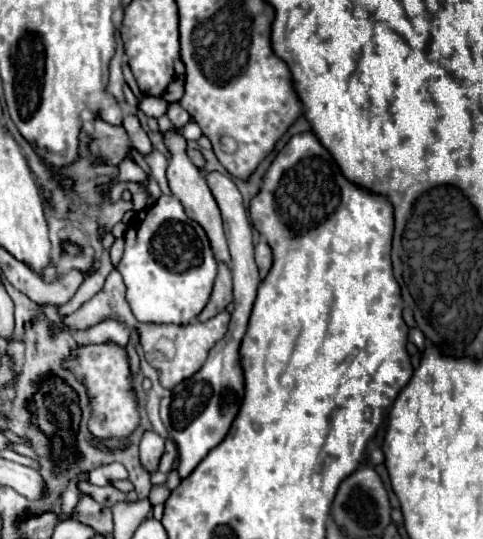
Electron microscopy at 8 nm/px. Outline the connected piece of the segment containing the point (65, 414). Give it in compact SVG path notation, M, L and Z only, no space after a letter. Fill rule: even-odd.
M50 373L38 381L38 391L26 399L26 409L32 415L30 423L36 425L46 435L46 439L50 439L52 461L58 465L64 461L76 463L80 459L80 455L76 451L76 439L78 439L78 427L82 421L78 393L62 377L56 377Z

